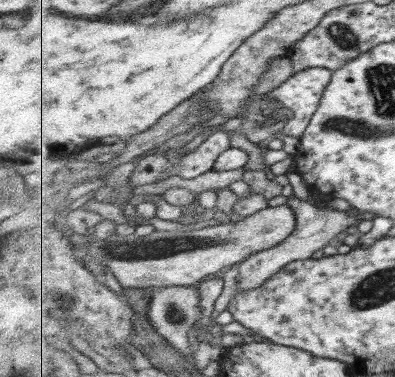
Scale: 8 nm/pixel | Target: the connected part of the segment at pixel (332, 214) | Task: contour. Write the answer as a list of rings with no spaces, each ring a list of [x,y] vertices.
[[[291,197],[286,205],[293,208],[293,214],[296,215],[298,226],[295,227],[295,231],[282,243],[275,245],[273,248],[256,252],[254,255],[247,257],[242,264],[239,263],[241,265],[241,276],[239,276],[239,290],[237,290],[237,294],[241,293],[241,291],[261,287],[271,276],[277,274],[289,263],[311,258],[317,250],[323,250],[327,244],[332,244],[337,236],[339,236],[339,232],[345,232],[349,226],[357,226],[363,220],[373,222],[374,218],[377,218],[372,212],[364,212],[357,209],[357,212],[361,213],[362,216],[361,219],[355,220],[349,216],[349,209],[339,211],[326,207],[319,208],[297,197]]]

